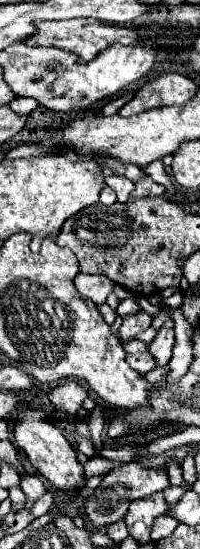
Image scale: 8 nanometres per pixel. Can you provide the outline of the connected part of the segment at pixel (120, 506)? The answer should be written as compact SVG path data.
M130 462L130 464L122 464L120 468L112 470L108 476L102 478L100 486L86 498L86 506L84 506L84 514L88 516L88 520L94 524L94 528L108 528L114 522L122 520L126 516L128 504L136 498L146 498L152 496L156 492L162 492L164 488L168 488L168 474L166 470L148 470L144 466L140 466L138 462Z

